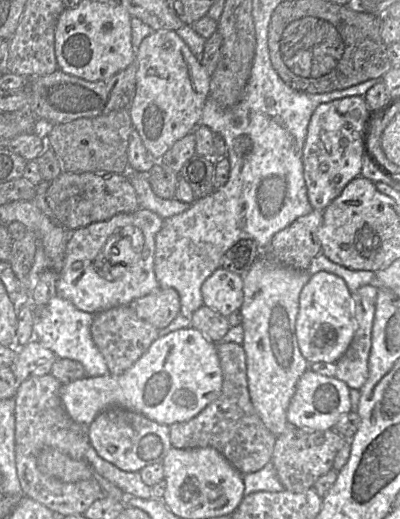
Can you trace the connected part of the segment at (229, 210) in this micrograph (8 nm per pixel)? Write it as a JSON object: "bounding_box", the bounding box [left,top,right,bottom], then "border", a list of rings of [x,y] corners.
{"bounding_box":[127,42,382,319],"border":[[[266,42],[266,53],[262,58],[263,68],[258,76],[252,76],[247,87],[247,95],[252,95],[251,107],[244,116],[235,119],[238,129],[222,132],[227,146],[227,158],[230,162],[230,175],[227,183],[215,189],[207,196],[196,199],[193,203],[184,203],[175,198],[163,199],[152,190],[146,173],[127,172],[135,188],[140,208],[151,210],[164,219],[155,239],[154,271],[160,287],[173,288],[180,296],[180,314],[191,319],[193,313],[204,305],[201,288],[205,280],[219,267],[226,251],[243,239],[254,240],[259,248],[267,248],[272,237],[290,225],[297,218],[314,210],[309,202],[304,179],[303,149],[308,125],[315,109],[323,103],[337,99],[362,96],[382,79],[370,79],[346,89],[322,94],[307,94],[289,87],[275,71]]]}

